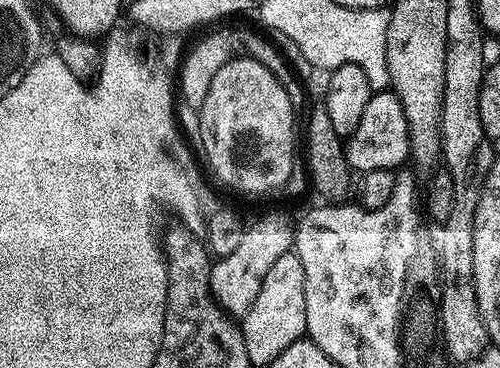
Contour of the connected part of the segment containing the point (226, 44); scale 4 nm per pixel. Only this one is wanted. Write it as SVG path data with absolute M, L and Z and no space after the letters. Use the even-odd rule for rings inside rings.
M226 26L207 32L212 32L212 34L205 35L183 58L179 78L177 74L177 94L178 97L179 94L183 97L184 104L191 109L191 112L198 112L201 104L205 104L205 96L209 93L209 84L213 84L213 76L217 76L218 70L225 68L225 64L229 64L229 60L234 58L252 58L265 64L265 68L269 68L269 72L273 72L273 76L277 76L277 84L281 84L281 88L285 88L293 105L296 108L302 107L303 86L291 75L291 70L287 67L282 52L269 39L262 38L261 35L254 34L251 30L242 30L239 26ZM223 28L224 30L219 30Z

